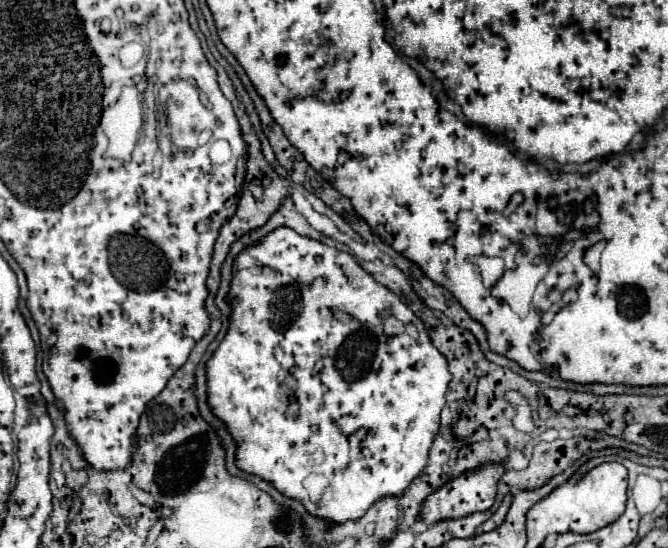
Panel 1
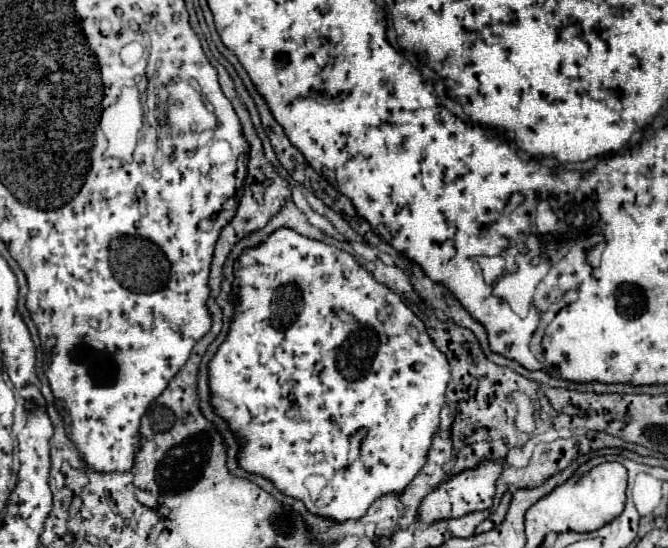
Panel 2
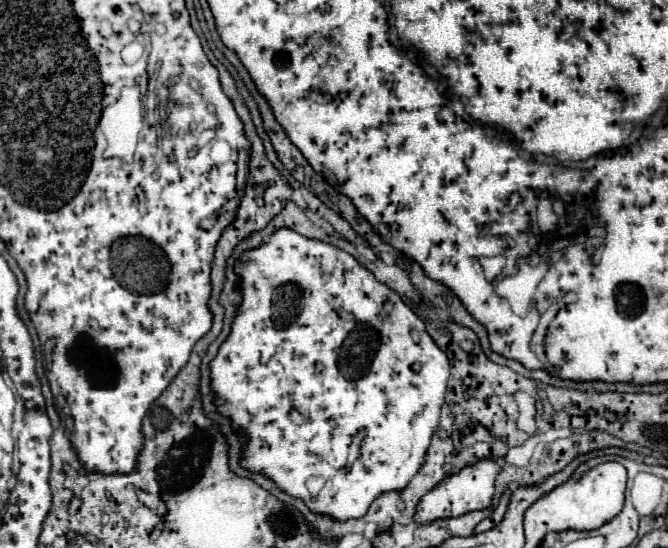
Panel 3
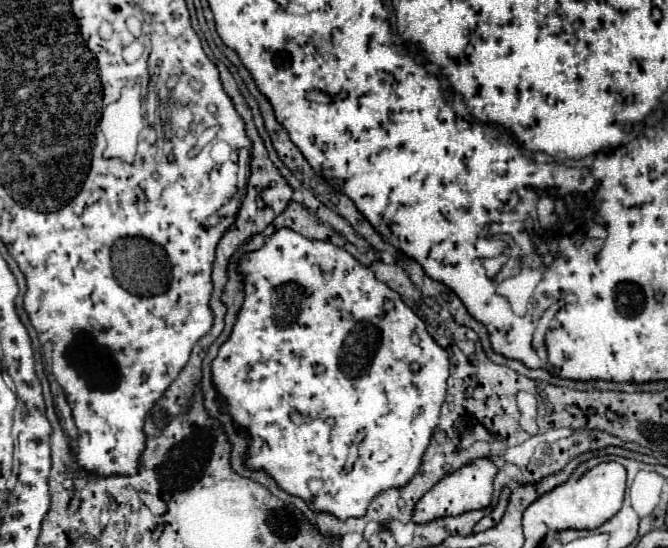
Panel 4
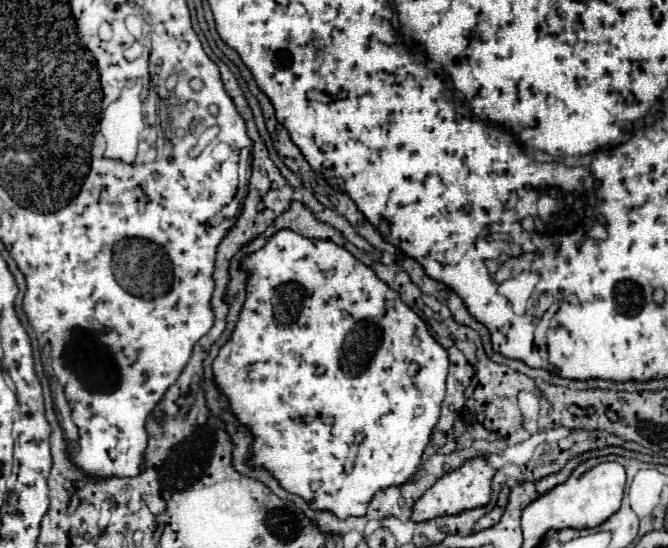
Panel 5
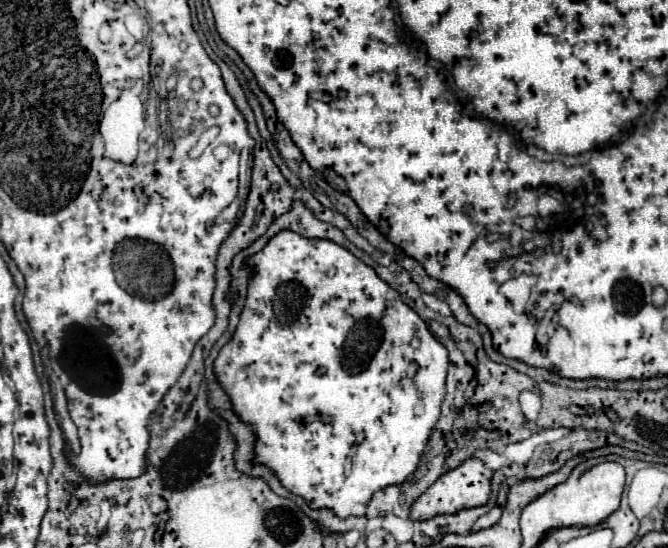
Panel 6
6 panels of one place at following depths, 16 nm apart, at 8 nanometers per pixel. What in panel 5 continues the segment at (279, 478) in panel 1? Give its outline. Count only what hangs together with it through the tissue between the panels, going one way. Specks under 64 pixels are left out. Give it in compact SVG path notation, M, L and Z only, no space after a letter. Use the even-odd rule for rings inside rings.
M280 230L266 242L262 250L250 254L244 260L244 268L250 272L246 286L246 302L242 306L232 338L220 348L212 366L216 384L228 396L234 416L242 424L248 424L252 428L254 444L250 464L268 468L282 488L302 496L312 510L330 510L342 520L348 516L364 516L368 502L378 490L384 490L388 486L400 486L416 472L422 452L430 442L432 428L440 418L440 404L446 394L448 352L428 332L426 322L400 300L400 294L396 290L382 282L370 266L362 264L348 250L330 240L308 240L292 230ZM312 482L318 482L320 488L312 490Z

